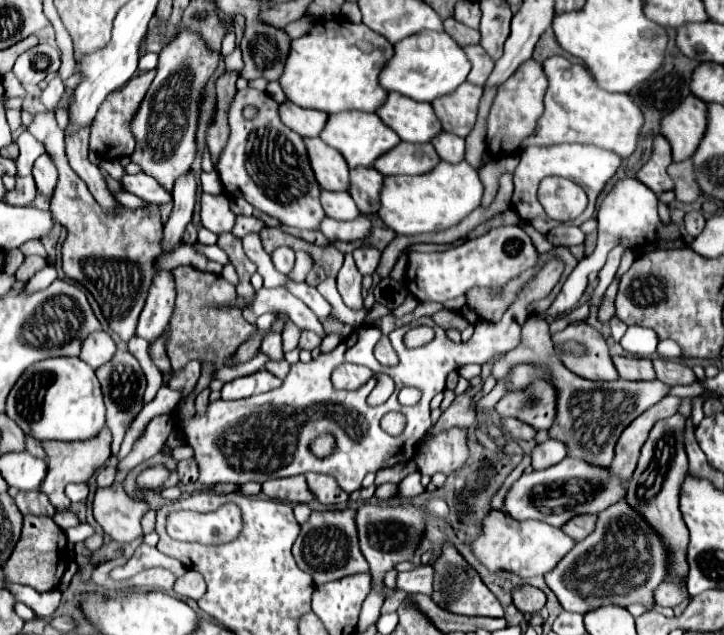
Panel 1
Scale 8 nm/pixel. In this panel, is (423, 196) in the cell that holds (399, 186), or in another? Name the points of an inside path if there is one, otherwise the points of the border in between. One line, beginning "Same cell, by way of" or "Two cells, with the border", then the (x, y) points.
Same cell, by way of (412, 193)

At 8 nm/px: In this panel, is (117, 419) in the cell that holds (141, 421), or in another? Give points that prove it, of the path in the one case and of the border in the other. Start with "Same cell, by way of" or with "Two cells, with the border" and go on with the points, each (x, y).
Two cells, with the border (132, 422), (134, 418), (136, 418), (136, 416), (141, 412), (142, 406)

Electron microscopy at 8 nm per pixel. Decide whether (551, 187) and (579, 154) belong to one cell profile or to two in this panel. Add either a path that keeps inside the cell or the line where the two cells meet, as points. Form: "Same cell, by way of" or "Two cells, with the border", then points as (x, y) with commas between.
Two cells, with the border (548, 215), (538, 200), (538, 188), (544, 178), (552, 176), (564, 177), (574, 181), (585, 191)

